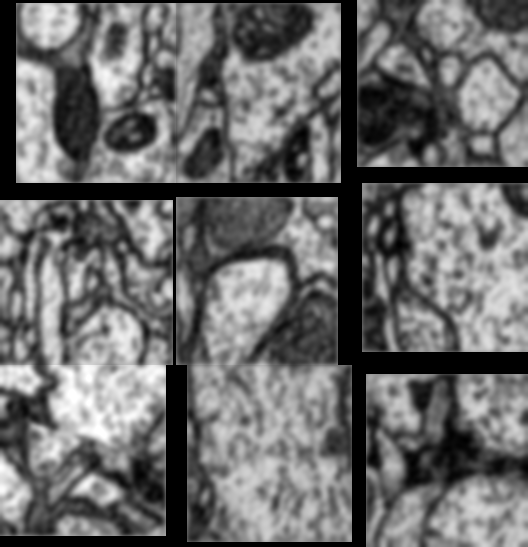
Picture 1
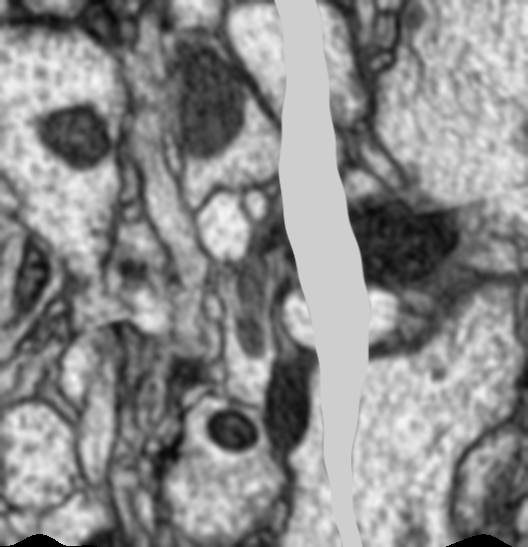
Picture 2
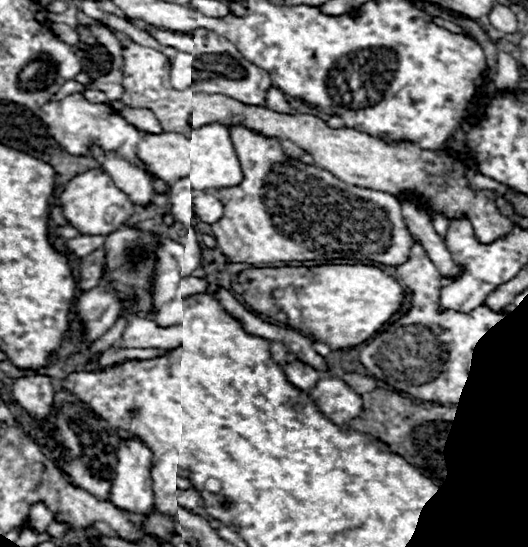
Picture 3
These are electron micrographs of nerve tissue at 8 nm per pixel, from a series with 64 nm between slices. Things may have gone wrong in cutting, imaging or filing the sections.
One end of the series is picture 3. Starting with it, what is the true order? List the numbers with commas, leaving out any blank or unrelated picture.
3, 1, 2

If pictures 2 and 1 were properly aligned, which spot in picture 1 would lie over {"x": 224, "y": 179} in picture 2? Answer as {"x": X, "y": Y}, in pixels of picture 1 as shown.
{"x": 483, "y": 46}

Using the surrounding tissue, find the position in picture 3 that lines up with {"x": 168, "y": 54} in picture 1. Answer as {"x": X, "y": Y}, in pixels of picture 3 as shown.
{"x": 122, "y": 86}

